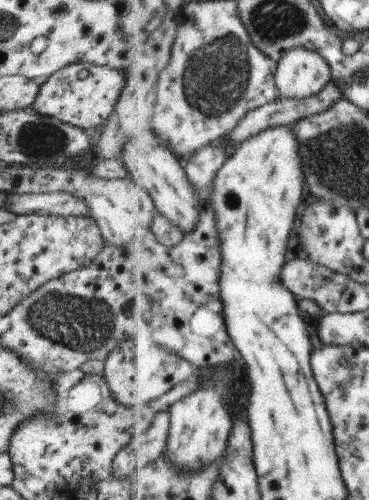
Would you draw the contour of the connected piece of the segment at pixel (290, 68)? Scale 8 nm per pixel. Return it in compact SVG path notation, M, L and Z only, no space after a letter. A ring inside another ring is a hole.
M294 48L286 51L284 58L279 62L276 75L278 88L282 90L281 98L310 98L320 94L330 82L334 81L332 66L320 52L310 48Z

